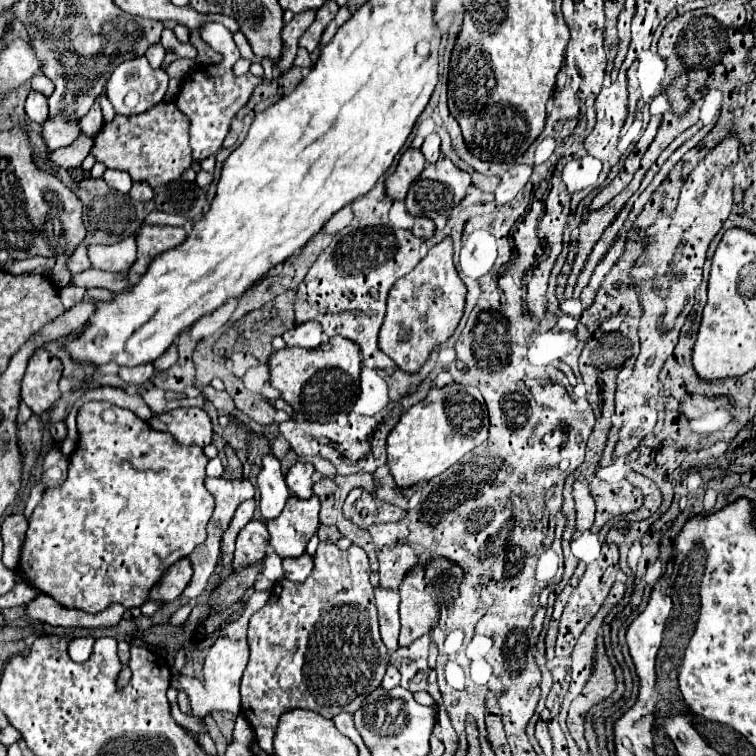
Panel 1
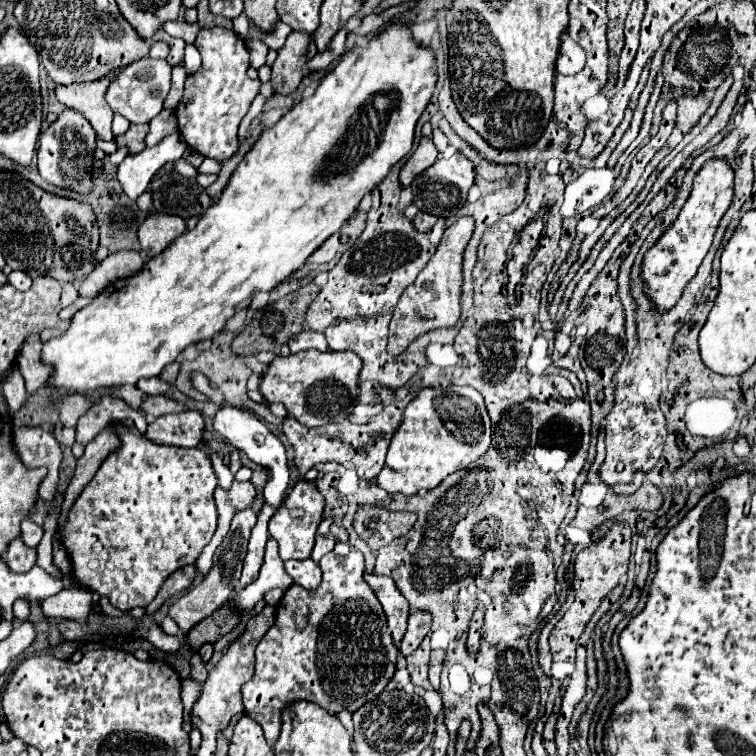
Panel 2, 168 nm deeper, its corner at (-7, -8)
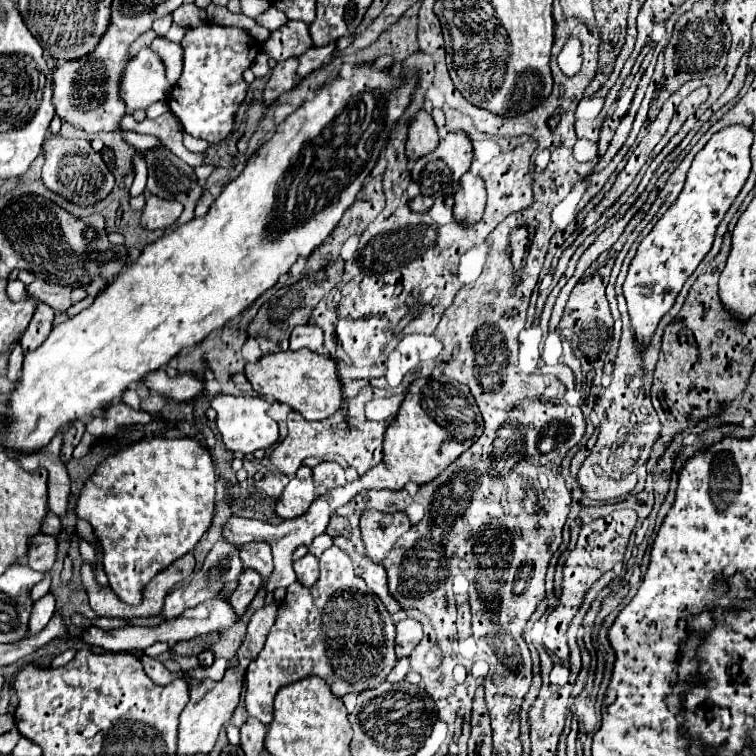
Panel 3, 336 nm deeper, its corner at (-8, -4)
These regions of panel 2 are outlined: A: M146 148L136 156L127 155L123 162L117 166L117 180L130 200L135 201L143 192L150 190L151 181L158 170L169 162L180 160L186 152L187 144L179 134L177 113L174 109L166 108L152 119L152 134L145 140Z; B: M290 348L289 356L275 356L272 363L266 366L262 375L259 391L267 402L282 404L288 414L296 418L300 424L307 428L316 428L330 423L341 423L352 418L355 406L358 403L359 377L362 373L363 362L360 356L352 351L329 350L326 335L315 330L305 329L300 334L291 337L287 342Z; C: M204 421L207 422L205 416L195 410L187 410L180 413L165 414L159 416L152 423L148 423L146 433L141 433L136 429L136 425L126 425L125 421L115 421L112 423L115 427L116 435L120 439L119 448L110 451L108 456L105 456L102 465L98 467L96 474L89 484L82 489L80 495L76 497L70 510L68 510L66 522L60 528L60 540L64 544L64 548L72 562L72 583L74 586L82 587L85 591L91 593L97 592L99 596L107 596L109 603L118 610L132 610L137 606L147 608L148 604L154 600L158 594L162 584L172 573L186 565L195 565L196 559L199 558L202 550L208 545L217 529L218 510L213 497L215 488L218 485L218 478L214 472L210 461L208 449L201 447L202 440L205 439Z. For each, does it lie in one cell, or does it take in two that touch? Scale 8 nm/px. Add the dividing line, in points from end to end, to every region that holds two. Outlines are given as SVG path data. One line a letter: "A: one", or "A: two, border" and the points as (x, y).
A: two, border (177, 131), (173, 131), (154, 145), (147, 147)
B: two, border (328, 350), (322, 351), (312, 348), (291, 353)
C: two, border (144, 434), (160, 444), (176, 445), (185, 448), (200, 447)

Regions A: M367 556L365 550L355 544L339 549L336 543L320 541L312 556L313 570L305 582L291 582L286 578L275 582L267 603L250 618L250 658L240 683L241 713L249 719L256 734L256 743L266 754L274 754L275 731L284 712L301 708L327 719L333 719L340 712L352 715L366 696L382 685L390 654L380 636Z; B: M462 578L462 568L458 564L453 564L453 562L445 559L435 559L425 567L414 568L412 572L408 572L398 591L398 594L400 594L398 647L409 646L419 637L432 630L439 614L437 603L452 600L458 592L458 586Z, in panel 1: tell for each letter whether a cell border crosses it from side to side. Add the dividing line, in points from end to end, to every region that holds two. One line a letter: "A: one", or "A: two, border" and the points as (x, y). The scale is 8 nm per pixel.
A: one
B: one

